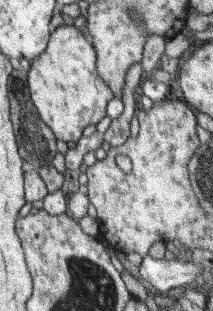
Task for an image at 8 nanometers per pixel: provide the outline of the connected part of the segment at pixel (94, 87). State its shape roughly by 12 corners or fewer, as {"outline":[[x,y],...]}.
{"outline":[[55,28],[28,71],[56,140],[104,121],[114,93],[79,28]]}

